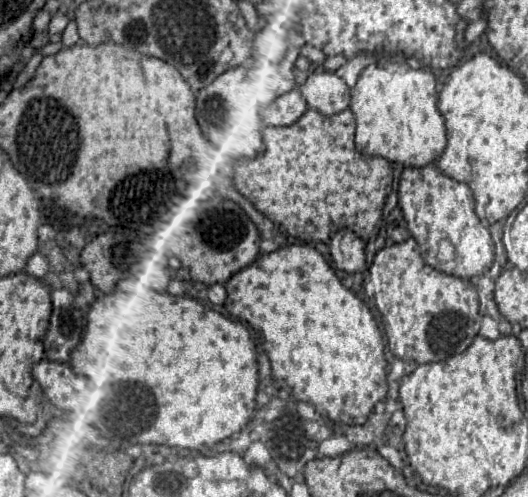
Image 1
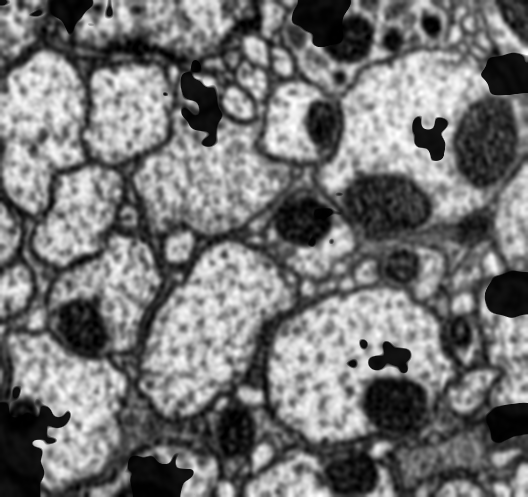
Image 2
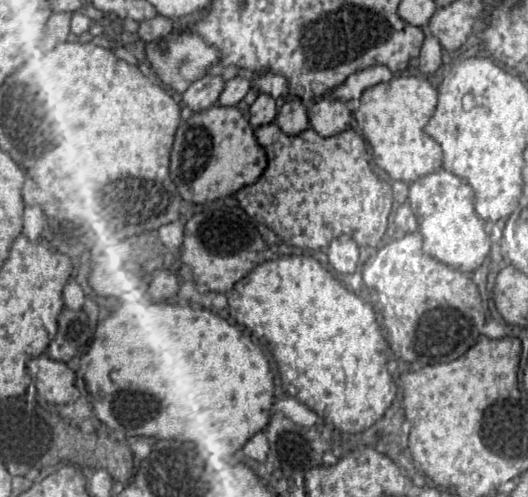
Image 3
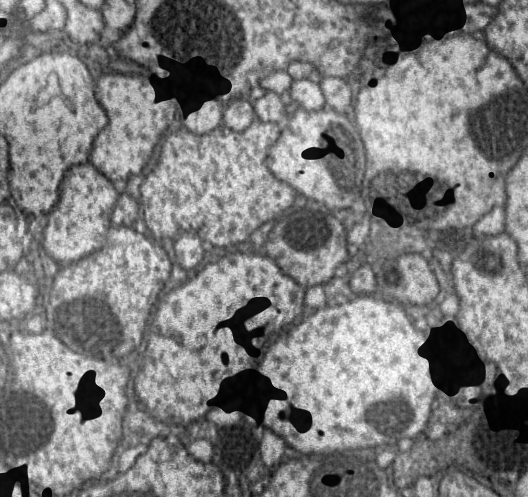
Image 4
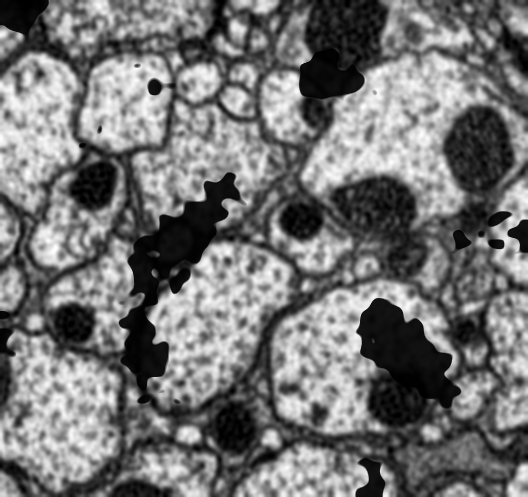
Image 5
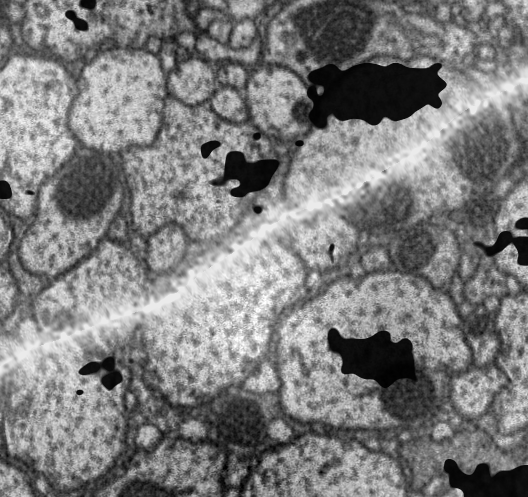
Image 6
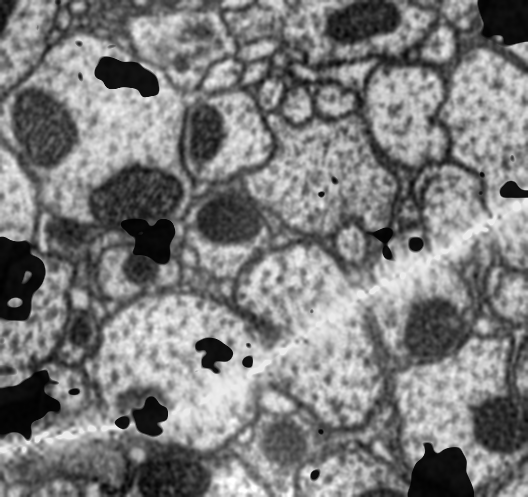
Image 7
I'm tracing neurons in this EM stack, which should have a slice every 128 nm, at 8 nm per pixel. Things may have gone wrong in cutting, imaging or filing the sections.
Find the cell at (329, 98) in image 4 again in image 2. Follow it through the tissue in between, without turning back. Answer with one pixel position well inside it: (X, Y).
(283, 63)

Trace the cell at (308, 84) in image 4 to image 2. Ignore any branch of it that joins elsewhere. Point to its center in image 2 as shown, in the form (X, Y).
(258, 52)

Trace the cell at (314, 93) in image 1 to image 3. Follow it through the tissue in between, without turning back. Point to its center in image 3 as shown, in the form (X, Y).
(328, 116)

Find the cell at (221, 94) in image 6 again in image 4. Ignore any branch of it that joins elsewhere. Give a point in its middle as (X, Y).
(239, 115)

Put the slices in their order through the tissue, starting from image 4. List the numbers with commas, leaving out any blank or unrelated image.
4, 3, 7, 2, 1, 5, 6

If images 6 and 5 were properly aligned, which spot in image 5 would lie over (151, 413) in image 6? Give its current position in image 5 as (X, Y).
(144, 417)

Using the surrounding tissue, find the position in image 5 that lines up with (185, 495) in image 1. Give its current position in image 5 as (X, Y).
(339, 488)

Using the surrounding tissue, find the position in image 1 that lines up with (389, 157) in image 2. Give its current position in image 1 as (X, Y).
(141, 150)

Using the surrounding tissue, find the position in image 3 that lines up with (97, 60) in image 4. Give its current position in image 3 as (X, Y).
(433, 66)

